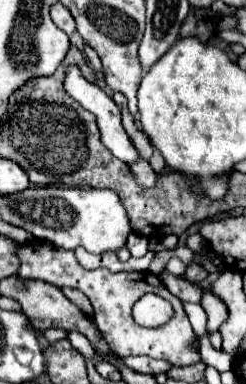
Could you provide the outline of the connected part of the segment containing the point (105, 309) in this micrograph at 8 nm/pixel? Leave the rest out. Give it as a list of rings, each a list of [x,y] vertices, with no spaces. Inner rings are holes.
[[[33,241],[29,245],[21,245],[19,259],[21,259],[21,267],[17,271],[19,277],[43,279],[57,287],[73,287],[73,289],[83,291],[93,305],[93,311],[95,311],[93,319],[95,319],[99,333],[103,335],[103,339],[107,341],[117,356],[121,358],[147,356],[151,359],[165,359],[173,367],[187,367],[187,365],[195,365],[201,361],[199,349],[195,347],[195,333],[191,329],[183,303],[175,295],[169,293],[169,289],[163,285],[163,281],[157,275],[153,275],[149,271],[139,271],[139,273],[137,271],[135,273],[113,273],[109,269],[91,269],[89,271],[79,265],[73,251],[57,249],[49,241],[43,241],[43,243]],[[145,293],[163,295],[163,299],[167,299],[173,305],[175,315],[163,327],[141,329],[139,325],[135,325],[135,321],[131,317],[131,307]]]

